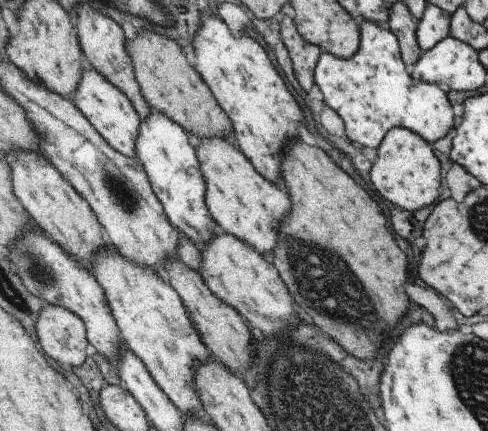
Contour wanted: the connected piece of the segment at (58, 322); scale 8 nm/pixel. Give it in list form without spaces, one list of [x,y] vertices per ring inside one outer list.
[[[44,303],[35,322],[36,336],[44,352],[70,368],[80,366],[91,352],[85,324],[60,305]]]

